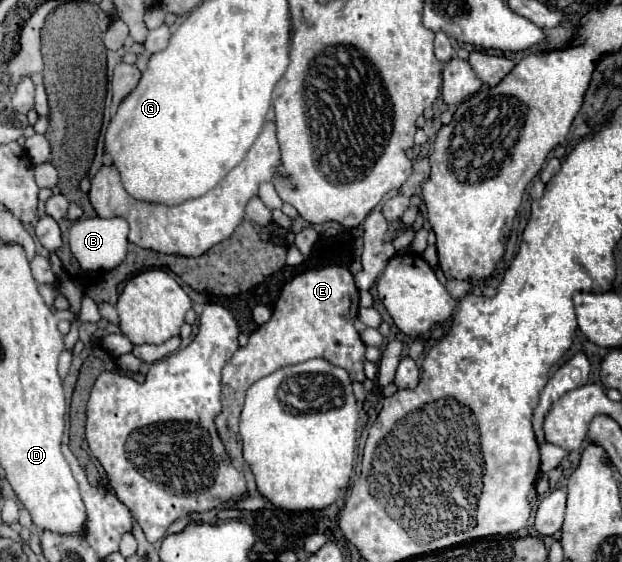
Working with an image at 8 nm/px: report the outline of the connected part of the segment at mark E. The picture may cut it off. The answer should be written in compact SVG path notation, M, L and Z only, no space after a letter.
M323 267L293 277L281 291L273 317L251 333L247 347L237 349L231 361L223 367L223 417L229 435L239 441L239 413L245 391L261 377L279 367L295 365L313 357L325 357L333 365L343 367L353 381L365 381L365 343L357 335L353 321L357 319L359 291L347 267Z

